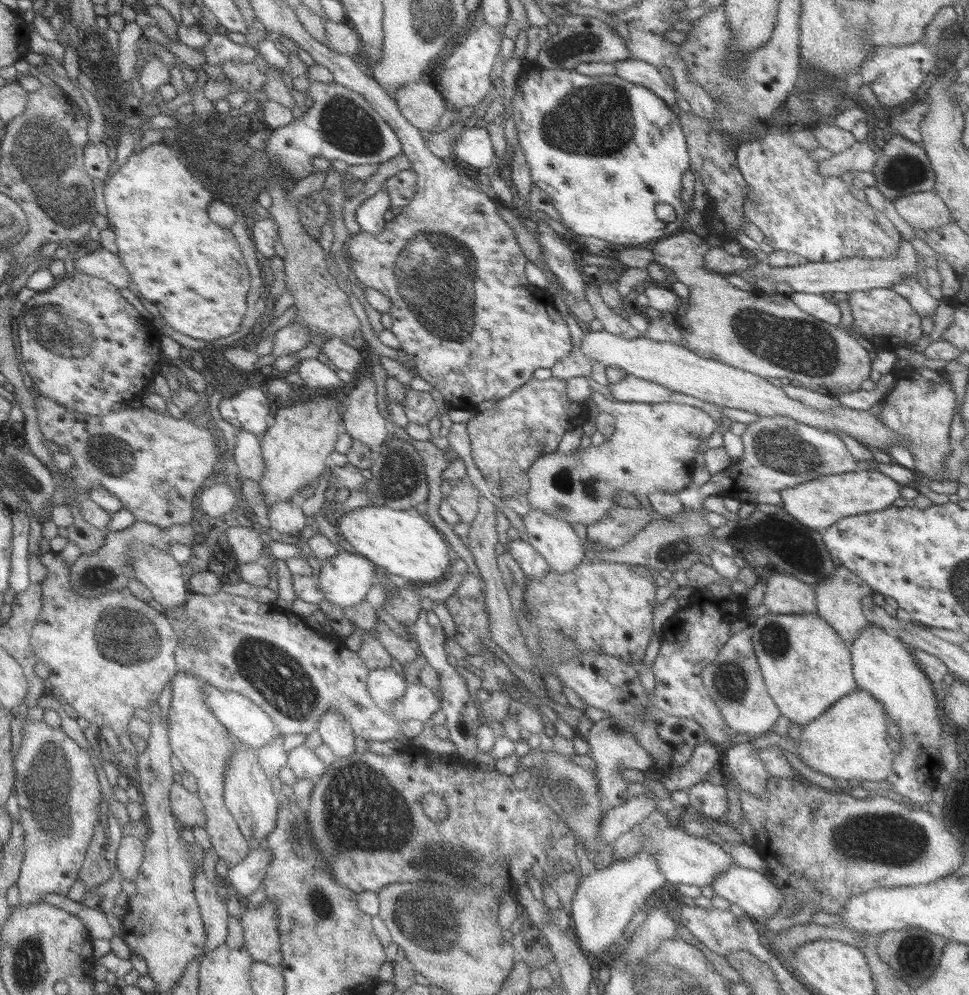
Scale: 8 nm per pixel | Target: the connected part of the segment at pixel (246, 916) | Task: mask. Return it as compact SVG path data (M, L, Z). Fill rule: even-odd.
M269 900L259 902L253 910L245 909L238 917L242 926L245 950L257 962L279 967L281 964L280 936L277 912Z

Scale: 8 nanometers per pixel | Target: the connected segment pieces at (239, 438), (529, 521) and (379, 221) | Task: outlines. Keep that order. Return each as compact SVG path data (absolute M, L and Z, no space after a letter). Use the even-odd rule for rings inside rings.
M239 430L233 442L232 462L241 475L240 480L249 478L256 481L263 472L260 437Z
M529 510L527 515L511 516L513 522L526 532L527 544L533 547L533 550L541 556L541 559L547 564L548 571L555 574L565 574L573 571L584 558L584 545L577 538L575 532L564 520L557 520L552 516L547 516L542 512Z
M383 188L379 189L372 197L367 197L355 209L355 222L361 233L378 233L384 225L383 214L390 206L389 195Z

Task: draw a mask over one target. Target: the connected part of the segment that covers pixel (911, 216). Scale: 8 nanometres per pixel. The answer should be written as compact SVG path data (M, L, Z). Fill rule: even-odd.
M933 190L901 196L892 203L896 213L917 230L933 230L952 222L946 205Z

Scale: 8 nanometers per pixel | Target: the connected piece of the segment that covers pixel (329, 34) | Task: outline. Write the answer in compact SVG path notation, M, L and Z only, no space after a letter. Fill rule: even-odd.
M325 19L324 45L337 54L355 57L360 54L361 44L357 33L343 23L331 22Z

